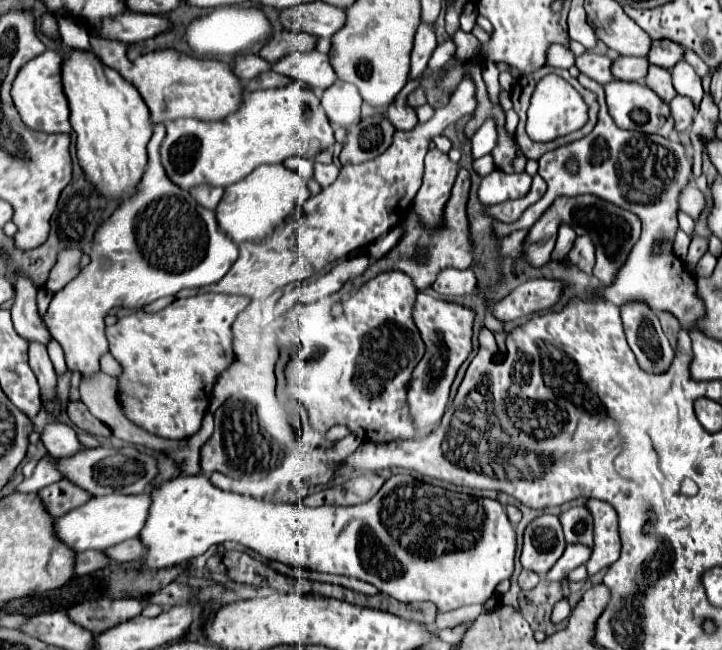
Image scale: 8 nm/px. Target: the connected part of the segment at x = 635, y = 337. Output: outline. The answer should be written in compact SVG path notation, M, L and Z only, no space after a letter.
M625 304L621 306L621 318L639 366L649 374L665 374L675 358L675 350L663 334L657 316L643 304Z

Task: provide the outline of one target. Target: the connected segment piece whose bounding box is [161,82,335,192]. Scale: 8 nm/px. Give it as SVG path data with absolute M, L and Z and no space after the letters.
M299 82L277 90L247 92L243 100L245 104L241 104L239 112L223 122L205 124L195 118L179 118L165 124L167 136L161 144L161 164L173 184L187 192L203 184L225 188L261 164L283 164L291 156L315 158L335 142L319 98Z

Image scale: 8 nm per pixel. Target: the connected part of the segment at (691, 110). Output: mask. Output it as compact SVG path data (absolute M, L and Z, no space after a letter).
M675 96L675 100L671 100L669 106L671 106L671 114L675 116L675 130L687 132L693 124L695 114L697 114L693 100L689 100L687 96Z

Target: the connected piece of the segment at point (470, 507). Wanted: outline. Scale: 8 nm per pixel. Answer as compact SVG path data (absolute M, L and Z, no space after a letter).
M393 474L369 502L357 506L307 508L303 504L251 498L213 486L209 476L179 476L153 490L151 498L151 518L147 518L139 536L147 546L143 562L151 568L183 564L203 554L213 544L235 540L259 552L263 558L279 560L295 568L353 576L377 586L381 592L387 592L397 600L429 600L437 604L439 612L447 612L489 600L495 586L511 578L515 564L515 530L497 500L449 492L423 484L409 474Z

